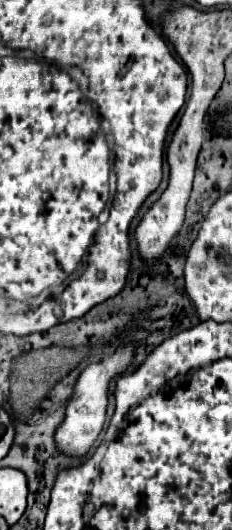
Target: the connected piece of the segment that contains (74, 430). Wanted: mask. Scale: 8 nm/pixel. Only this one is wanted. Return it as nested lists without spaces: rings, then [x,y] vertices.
[[[126,346],[126,348],[118,348],[114,356],[110,358],[104,358],[102,362],[98,364],[88,364],[88,368],[84,370],[84,374],[80,374],[78,378],[78,386],[76,386],[76,392],[74,396],[70,398],[68,402],[68,408],[66,408],[66,420],[64,424],[56,430],[56,444],[62,452],[66,452],[68,456],[84,456],[92,444],[96,442],[102,426],[104,426],[104,420],[106,420],[106,404],[108,404],[108,382],[110,378],[122,374],[128,366],[130,366],[130,360],[132,360],[132,352],[134,352],[134,346]]]

